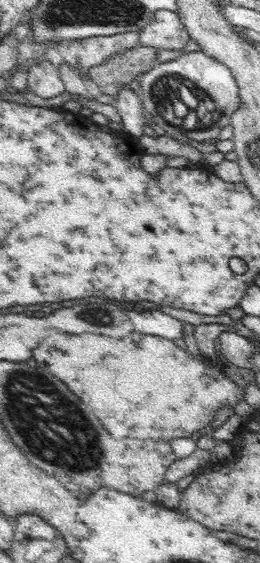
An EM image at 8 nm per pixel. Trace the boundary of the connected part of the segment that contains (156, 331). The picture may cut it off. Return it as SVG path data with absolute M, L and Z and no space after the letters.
M149 306L148 310L128 310L126 315L130 321L133 321L135 327L145 335L166 338L180 345L185 343L187 338L185 335L186 323L164 314L160 308Z

